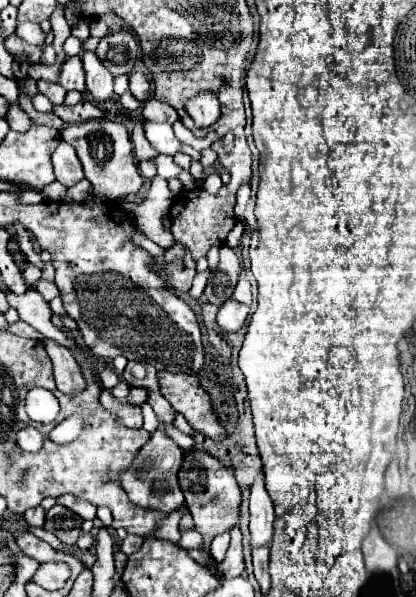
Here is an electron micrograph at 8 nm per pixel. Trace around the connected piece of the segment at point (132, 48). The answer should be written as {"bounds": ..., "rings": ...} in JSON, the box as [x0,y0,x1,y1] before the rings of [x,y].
{"bounds":[96,32,138,76],"rings":[[[130,32],[108,34],[100,40],[96,54],[114,76],[130,74],[138,58],[138,42]]]}

